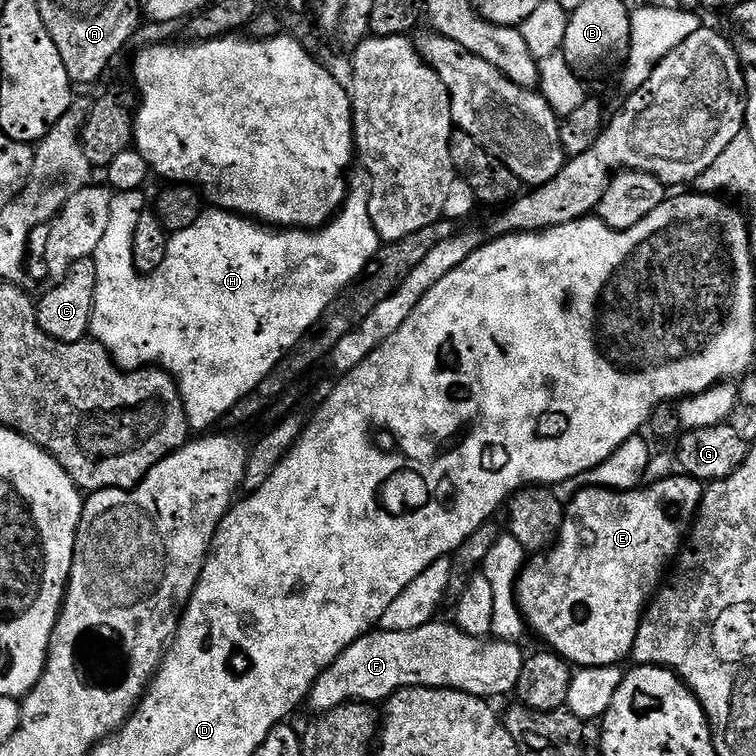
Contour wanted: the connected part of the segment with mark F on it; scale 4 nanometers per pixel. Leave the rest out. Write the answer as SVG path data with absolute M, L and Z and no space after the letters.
M440 618L414 630L373 630L355 640L316 679L306 704L316 714L349 702L367 702L376 706L400 688L453 688L481 698L504 696L507 692L512 694L526 659L526 652L518 645L499 638L485 642L481 637L466 635L455 623L443 624Z

